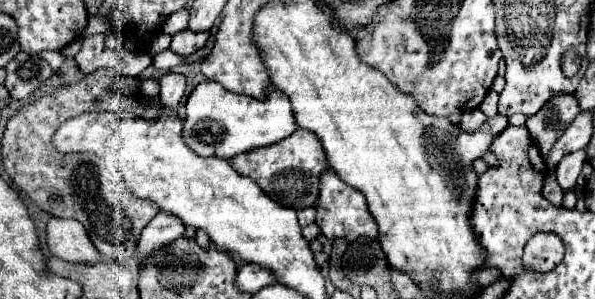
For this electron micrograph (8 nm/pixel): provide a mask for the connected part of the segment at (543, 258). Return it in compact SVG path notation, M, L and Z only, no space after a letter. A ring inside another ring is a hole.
M536 234L524 248L524 268L532 272L550 272L564 258L562 240L556 234Z

